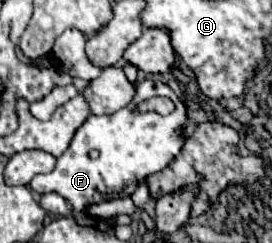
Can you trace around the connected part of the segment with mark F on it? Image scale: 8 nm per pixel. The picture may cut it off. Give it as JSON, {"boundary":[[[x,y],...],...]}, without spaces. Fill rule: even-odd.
{"boundary":[[[144,80],[142,84],[136,84],[136,94],[128,106],[120,108],[110,116],[90,114],[86,122],[76,130],[66,152],[56,160],[54,170],[48,174],[34,176],[30,188],[38,194],[46,194],[46,192],[60,194],[70,202],[74,212],[82,212],[96,202],[132,196],[138,184],[144,182],[146,176],[164,170],[172,162],[172,158],[180,152],[180,146],[184,144],[182,132],[186,122],[188,116],[182,100],[164,82]],[[152,96],[170,98],[176,110],[170,112],[168,116],[160,116],[156,112],[146,112],[146,114],[134,112],[134,106],[138,102]],[[92,148],[100,152],[96,160],[88,156]]]}

